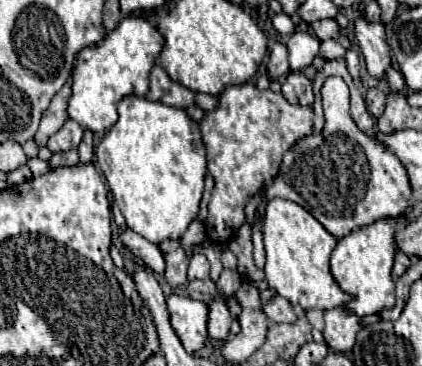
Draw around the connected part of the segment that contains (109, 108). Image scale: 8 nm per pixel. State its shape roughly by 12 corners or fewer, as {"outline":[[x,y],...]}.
{"outline":[[123,18],[77,54],[67,114],[107,132],[117,102],[145,96],[163,46],[155,26]]}

